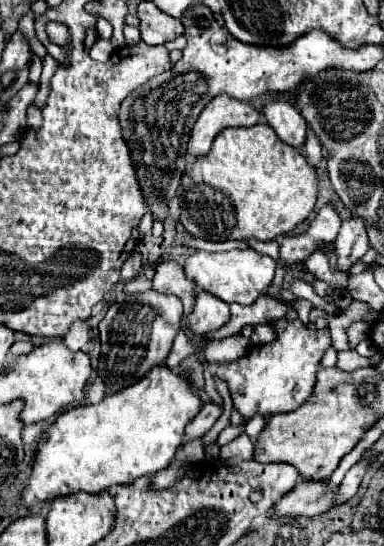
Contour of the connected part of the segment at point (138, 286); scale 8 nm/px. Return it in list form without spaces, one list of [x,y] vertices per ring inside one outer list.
[[[139,274],[139,278],[133,278],[133,280],[125,282],[125,288],[123,290],[129,292],[129,294],[133,294],[133,292],[145,292],[149,288],[151,288],[151,280],[145,278],[143,274]]]

